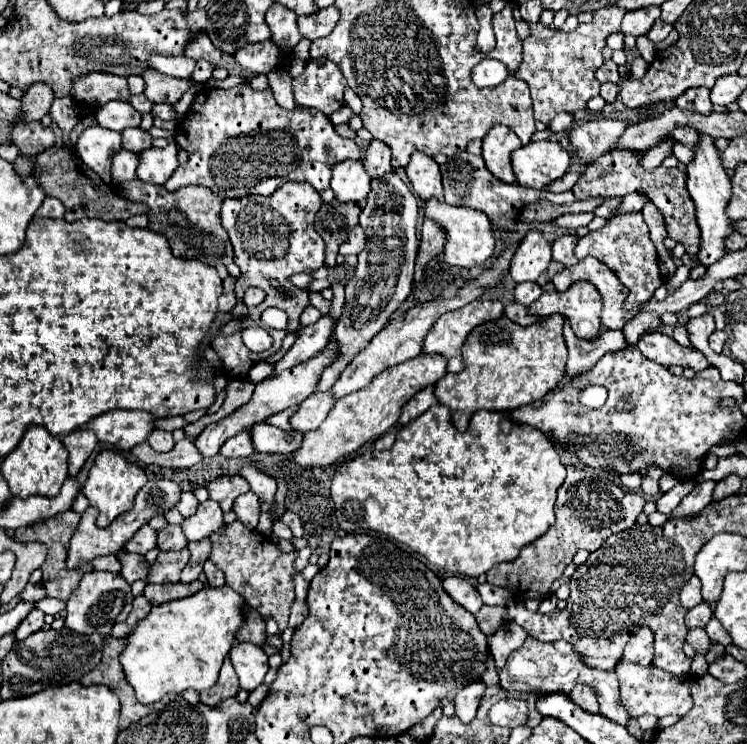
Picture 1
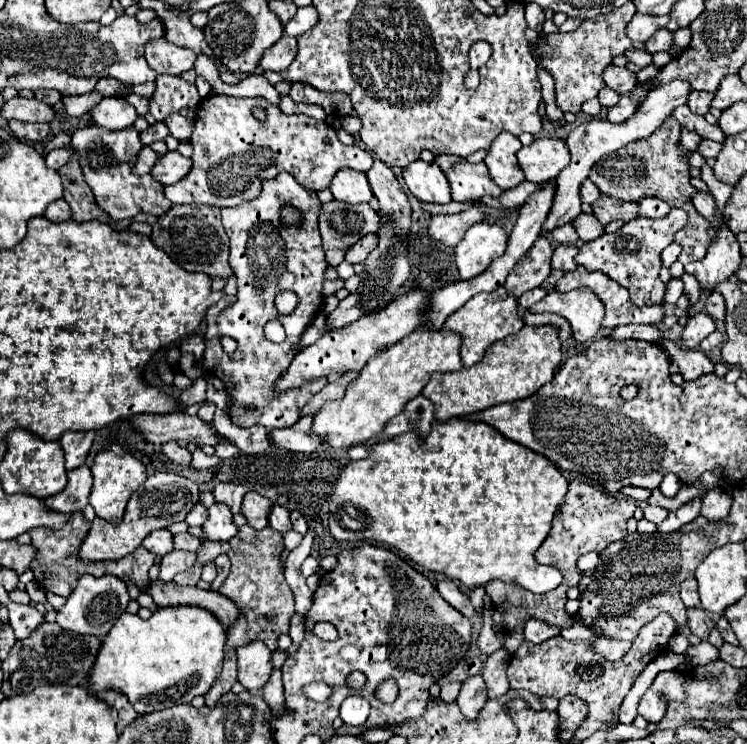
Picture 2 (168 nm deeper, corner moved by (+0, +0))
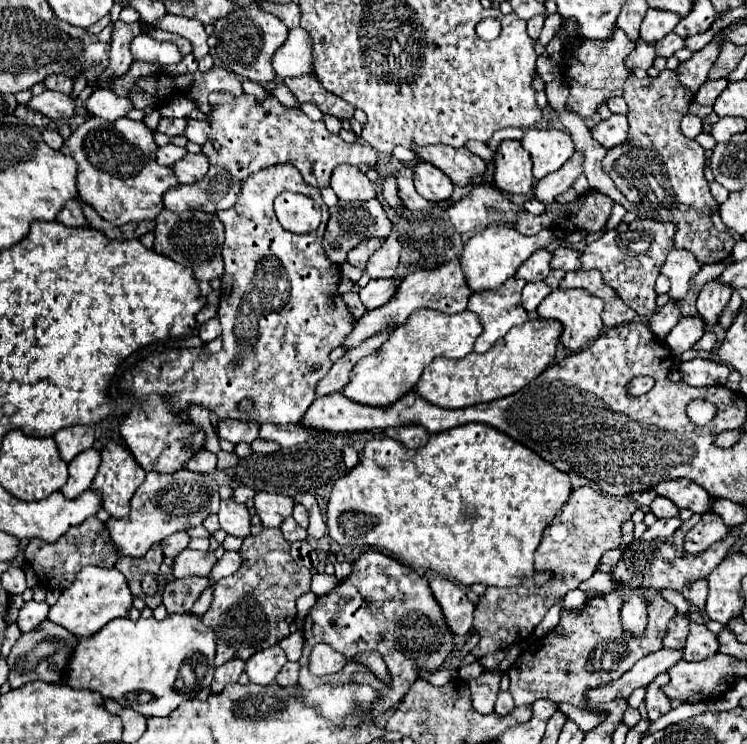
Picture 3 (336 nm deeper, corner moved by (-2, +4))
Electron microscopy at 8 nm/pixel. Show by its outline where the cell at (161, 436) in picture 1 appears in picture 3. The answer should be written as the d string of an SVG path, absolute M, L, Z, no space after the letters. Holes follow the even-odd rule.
M203 449L199 453L199 457L191 459L191 463L187 463L187 469L197 471L197 473L215 473L217 471L217 457L211 451Z

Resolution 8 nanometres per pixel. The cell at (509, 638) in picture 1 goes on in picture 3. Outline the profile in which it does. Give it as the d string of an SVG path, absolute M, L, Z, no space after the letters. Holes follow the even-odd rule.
M501 691L499 697L497 697L497 703L495 703L495 713L497 713L499 717L505 717L507 713L511 713L513 707L515 707L515 705L513 705L511 693L509 693L509 691Z

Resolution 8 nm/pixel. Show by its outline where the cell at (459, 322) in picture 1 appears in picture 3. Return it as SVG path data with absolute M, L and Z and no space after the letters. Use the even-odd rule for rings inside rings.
M511 277L497 291L471 295L467 309L475 311L483 325L483 333L475 341L477 353L487 353L497 339L507 335L511 327L529 321L529 315L521 305L523 287L523 279Z

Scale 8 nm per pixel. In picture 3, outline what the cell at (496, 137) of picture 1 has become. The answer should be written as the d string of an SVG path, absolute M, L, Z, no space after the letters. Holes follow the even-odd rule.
M505 139L497 149L495 185L513 195L527 195L533 189L531 157L517 139Z

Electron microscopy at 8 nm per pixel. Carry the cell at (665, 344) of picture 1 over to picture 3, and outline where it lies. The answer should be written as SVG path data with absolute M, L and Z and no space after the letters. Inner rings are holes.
M691 359L679 365L681 379L695 387L709 387L709 385L725 385L729 377L729 367L723 363L707 361L707 359Z

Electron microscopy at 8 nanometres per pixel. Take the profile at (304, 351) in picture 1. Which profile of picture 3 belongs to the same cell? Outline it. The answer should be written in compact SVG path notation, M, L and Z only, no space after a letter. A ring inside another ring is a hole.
M377 279L377 281L369 281L367 287L363 287L359 291L361 301L365 303L367 309L375 309L385 305L387 301L391 301L391 297L397 293L401 279Z

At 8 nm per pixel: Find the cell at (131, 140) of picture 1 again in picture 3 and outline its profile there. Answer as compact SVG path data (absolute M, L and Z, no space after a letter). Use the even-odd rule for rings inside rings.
M163 117L157 131L169 135L169 137L175 137L175 135L183 135L185 133L185 127L187 127L187 119L167 119Z

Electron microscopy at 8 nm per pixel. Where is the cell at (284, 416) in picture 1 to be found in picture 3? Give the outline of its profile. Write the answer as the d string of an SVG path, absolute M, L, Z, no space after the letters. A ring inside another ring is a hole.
M283 163L249 175L247 179L243 179L235 207L219 211L217 217L225 227L225 241L221 247L225 273L221 277L219 301L219 317L223 325L221 351L209 355L205 353L205 349L173 348L163 353L155 353L133 365L129 371L125 371L117 383L117 389L127 391L129 395L133 395L135 401L131 413L119 419L119 433L137 465L143 467L147 473L157 471L173 475L185 469L185 463L203 449L205 431L193 425L189 415L187 419L181 419L181 411L187 413L189 405L201 405L207 411L215 413L219 419L239 419L275 425L299 423L307 407L317 397L317 381L323 379L333 365L329 359L331 349L339 347L345 341L345 337L353 331L351 327L355 327L355 317L349 313L343 297L337 291L341 281L341 269L337 269L327 259L325 249L321 247L329 211L321 201L321 193L315 187L307 185L295 167ZM287 189L297 189L299 193L319 203L323 211L321 229L317 229L315 233L297 235L281 227L273 211L273 199ZM315 363L321 365L317 373L311 371ZM243 399L253 401L253 409L249 413L239 411L239 403Z

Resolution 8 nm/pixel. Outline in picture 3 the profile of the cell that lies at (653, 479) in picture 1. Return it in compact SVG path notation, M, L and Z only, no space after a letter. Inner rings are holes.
M655 497L655 501L651 503L651 513L657 519L665 519L665 517L679 517L679 507L669 501L667 497Z

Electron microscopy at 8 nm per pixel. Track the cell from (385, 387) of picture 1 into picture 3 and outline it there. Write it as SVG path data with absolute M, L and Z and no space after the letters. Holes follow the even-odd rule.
M419 309L409 315L407 323L399 325L399 329L391 333L389 341L379 351L375 351L375 355L369 355L357 363L351 381L343 389L343 395L365 405L391 405L415 387L423 369L435 357L461 359L469 355L481 331L483 327L479 325L479 317L473 311L447 315L435 309Z

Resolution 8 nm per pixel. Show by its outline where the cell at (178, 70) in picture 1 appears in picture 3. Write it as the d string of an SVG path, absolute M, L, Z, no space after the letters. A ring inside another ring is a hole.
M137 35L131 41L131 53L135 59L147 61L147 63L159 63L159 65L171 65L181 59L181 53L175 43L157 41L149 35Z

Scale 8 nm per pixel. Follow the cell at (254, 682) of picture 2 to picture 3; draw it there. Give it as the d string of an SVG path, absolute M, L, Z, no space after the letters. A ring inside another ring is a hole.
M269 647L267 651L259 651L251 659L247 659L245 671L251 683L271 685L285 663L287 663L285 651L281 647Z

